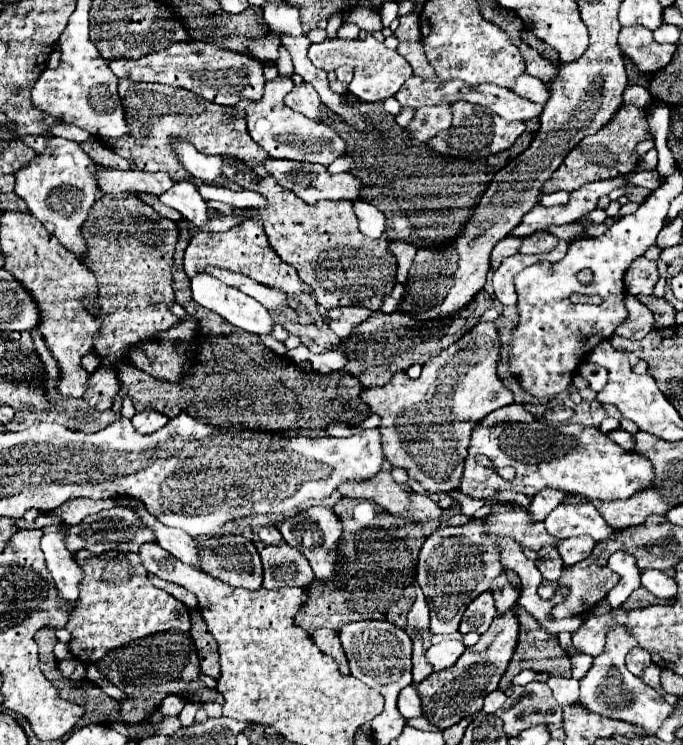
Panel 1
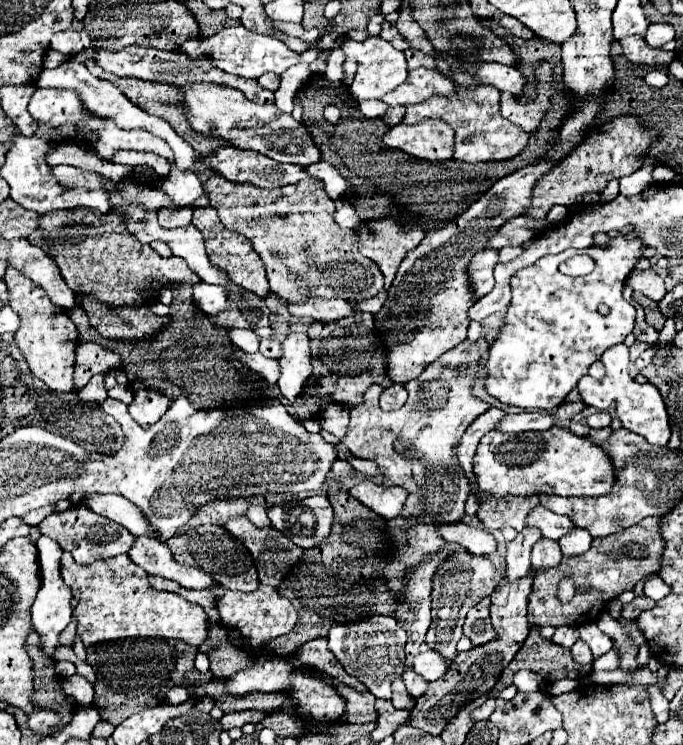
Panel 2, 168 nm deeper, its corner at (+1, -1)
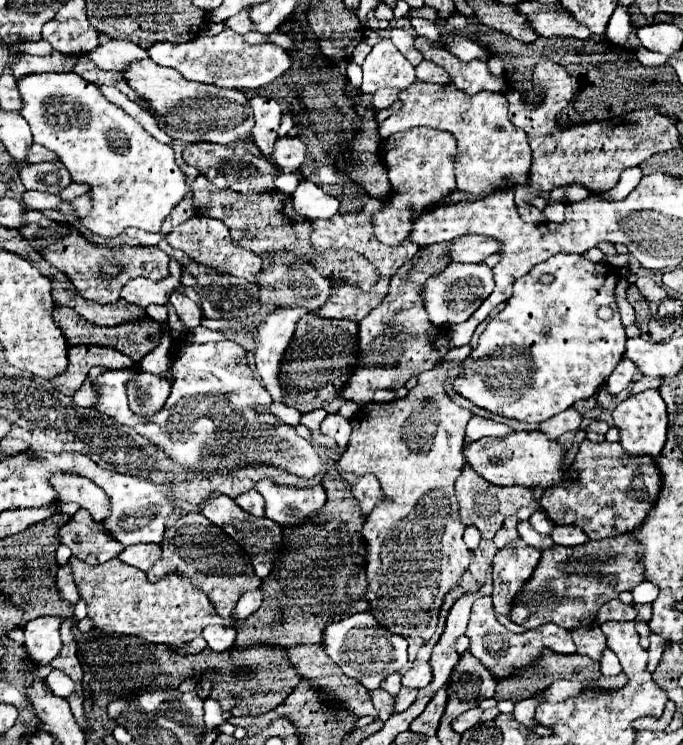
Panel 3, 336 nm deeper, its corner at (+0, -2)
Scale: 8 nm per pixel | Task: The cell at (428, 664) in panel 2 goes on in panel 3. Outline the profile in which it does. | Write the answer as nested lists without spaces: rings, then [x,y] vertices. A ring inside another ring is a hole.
[[[429,663],[409,669],[401,679],[401,685],[409,689],[423,689],[427,687],[427,683],[431,683],[431,665]]]

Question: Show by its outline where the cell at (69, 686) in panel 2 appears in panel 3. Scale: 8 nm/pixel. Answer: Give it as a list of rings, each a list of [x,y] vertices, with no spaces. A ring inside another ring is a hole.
[[[51,671],[51,675],[47,677],[47,685],[59,697],[69,697],[69,693],[73,693],[75,689],[75,683],[63,671]]]

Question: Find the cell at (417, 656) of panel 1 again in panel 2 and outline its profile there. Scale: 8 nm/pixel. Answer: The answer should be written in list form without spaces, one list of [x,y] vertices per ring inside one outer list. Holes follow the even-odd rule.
[[[410,666],[404,670],[402,680],[404,680],[408,692],[410,692],[414,698],[416,698],[418,694],[424,694],[424,690],[426,690],[426,686],[428,686],[428,682],[426,682],[422,676],[418,676],[418,674],[414,672],[414,668],[410,668]]]

